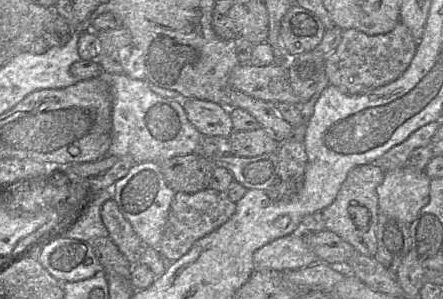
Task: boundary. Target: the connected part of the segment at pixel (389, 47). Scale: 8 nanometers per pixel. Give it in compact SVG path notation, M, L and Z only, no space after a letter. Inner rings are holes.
M401 21L385 34L367 35L357 29L346 29L337 48L325 60L325 74L329 84L346 94L362 94L388 84L408 68L418 42Z

